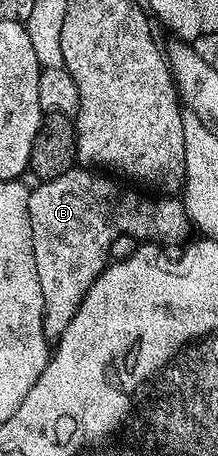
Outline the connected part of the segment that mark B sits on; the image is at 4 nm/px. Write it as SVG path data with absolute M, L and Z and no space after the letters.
M73 167L67 169L62 175L58 175L54 179L40 181L37 184L37 189L36 187L33 188L29 195L30 231L33 233L34 263L38 267L38 283L42 283L42 299L44 300L44 333L50 339L58 339L66 331L66 327L70 323L70 319L74 319L74 315L78 311L78 307L82 303L86 291L90 291L94 279L98 279L100 272L109 265L111 245L116 241L124 238L135 239L140 243L169 243L168 241L180 241L179 243L184 243L189 240L190 234L188 232L193 232L194 226L192 220L188 217L188 212L184 210L184 202L179 196L148 195L152 197L139 197L136 193L123 193L108 177L111 176L105 175L100 171L93 171L88 167Z

